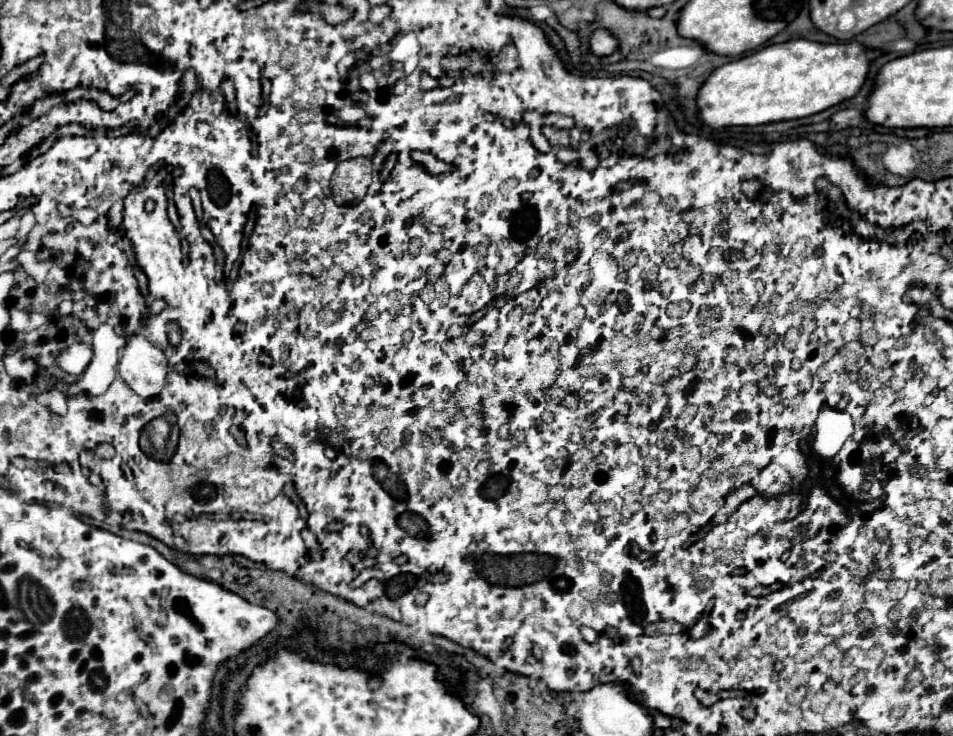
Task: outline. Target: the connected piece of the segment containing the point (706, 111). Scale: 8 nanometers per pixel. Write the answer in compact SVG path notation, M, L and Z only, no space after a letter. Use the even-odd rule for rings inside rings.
M793 39L767 45L743 59L715 69L709 75L697 95L699 117L713 129L809 117L853 99L867 79L869 65L869 51L857 41L819 43Z

